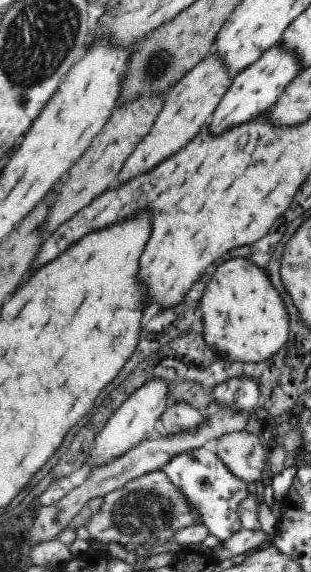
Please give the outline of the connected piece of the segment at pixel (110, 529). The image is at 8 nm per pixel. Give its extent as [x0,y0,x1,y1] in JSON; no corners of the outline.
[86,470,198,545]

